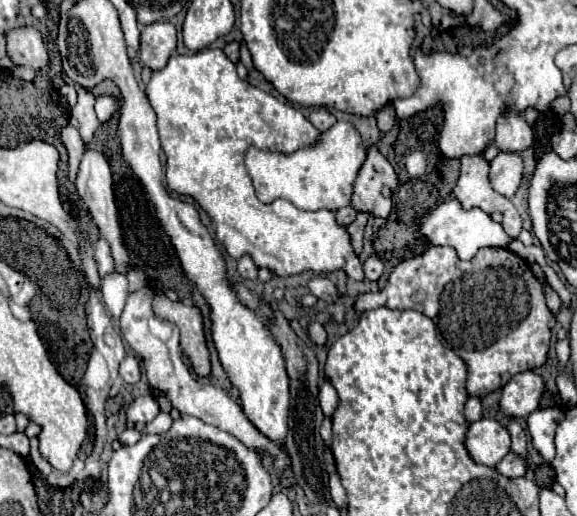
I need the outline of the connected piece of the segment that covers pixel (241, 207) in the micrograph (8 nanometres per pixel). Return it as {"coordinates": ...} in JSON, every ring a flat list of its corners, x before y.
{"coordinates":[[203,48,189,56,171,56,169,64,163,70,153,72,145,92,157,114,161,148,167,156,167,188,175,194,193,198,201,206,201,210,211,218,215,226,217,240,223,244,231,258,239,260,241,256,251,256,257,268,267,268,275,276,293,276,301,272,321,274,343,270,353,280,365,278,361,260,353,250,347,226,337,222,333,210,305,212,281,198,273,200,271,204,265,204,255,194,251,176,245,166,245,154,249,148,293,154,301,148,319,142,321,132,297,108,241,80,235,72,235,64,219,48]]}

